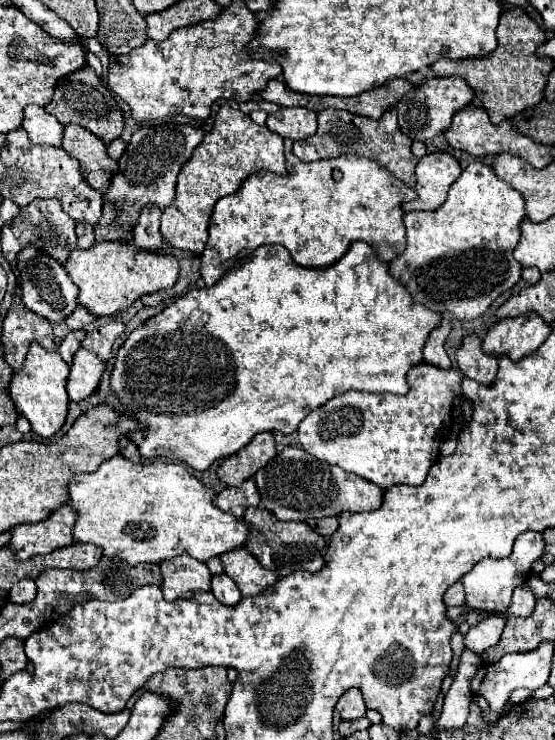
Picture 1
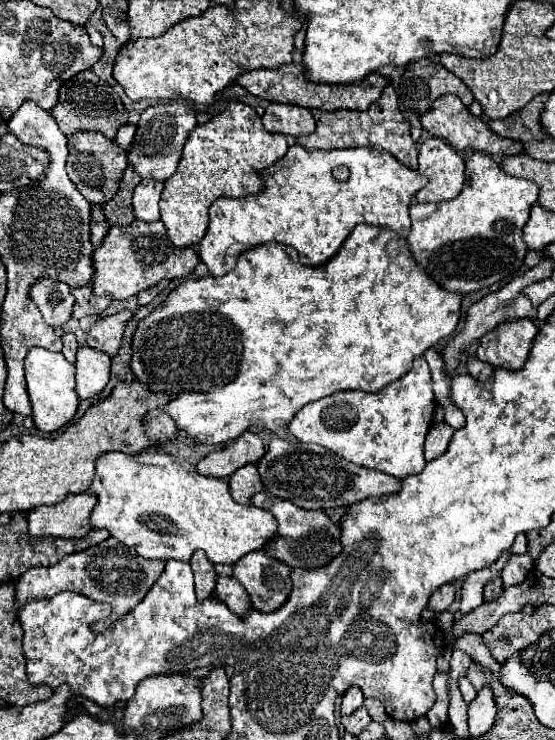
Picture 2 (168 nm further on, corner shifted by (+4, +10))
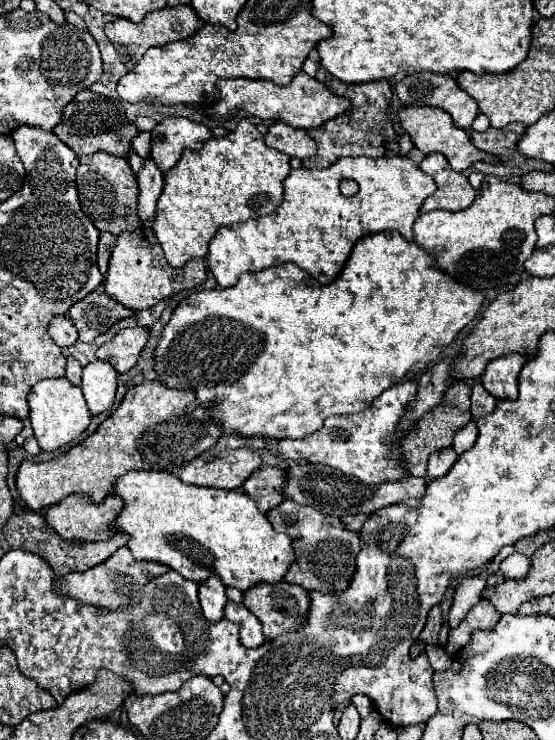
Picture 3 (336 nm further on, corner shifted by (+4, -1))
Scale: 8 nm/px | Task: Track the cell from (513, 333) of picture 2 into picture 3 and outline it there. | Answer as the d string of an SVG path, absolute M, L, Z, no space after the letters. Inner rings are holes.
M507 353L487 363L481 383L495 399L517 399L517 377L525 365L525 357Z

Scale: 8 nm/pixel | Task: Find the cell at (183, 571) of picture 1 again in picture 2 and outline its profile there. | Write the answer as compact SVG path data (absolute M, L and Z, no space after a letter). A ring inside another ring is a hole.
M197 550L191 558L191 568L193 568L193 574L195 574L195 594L197 594L197 600L203 602L205 598L211 598L213 596L213 590L215 590L215 570L213 570L213 564L207 560L205 552Z

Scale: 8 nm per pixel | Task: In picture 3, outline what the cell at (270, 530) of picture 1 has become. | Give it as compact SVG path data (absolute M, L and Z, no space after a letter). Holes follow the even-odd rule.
M285 499L281 505L267 513L271 525L287 533L293 539L293 549L297 553L297 561L285 575L287 583L295 583L307 591L321 591L321 593L341 593L349 587L353 573L355 573L355 557L361 551L359 533L347 531L339 517L325 515L313 507L299 505L291 499Z

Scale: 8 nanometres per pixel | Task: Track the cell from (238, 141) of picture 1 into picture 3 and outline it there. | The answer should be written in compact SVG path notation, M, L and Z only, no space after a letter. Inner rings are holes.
M241 119L237 129L227 137L209 139L199 151L185 149L179 163L165 173L165 187L153 217L153 231L163 247L167 263L171 267L183 267L189 259L205 257L209 241L221 225L259 219L261 215L273 213L283 203L283 181L289 171L289 157L269 149L263 143L263 135L249 119Z

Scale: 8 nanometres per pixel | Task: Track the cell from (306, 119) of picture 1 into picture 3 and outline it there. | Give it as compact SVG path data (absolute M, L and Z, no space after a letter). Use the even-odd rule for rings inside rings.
M279 121L269 127L265 135L265 145L297 159L307 159L317 153L317 145L305 129L293 129Z

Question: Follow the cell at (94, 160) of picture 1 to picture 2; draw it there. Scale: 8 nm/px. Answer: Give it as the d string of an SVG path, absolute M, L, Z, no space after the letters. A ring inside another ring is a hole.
M77 132L69 136L69 158L67 158L67 174L77 190L91 204L105 204L111 200L119 188L119 178L127 168L127 150L119 148L115 140L105 138L99 132Z

